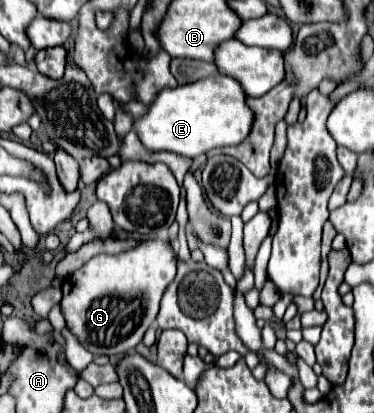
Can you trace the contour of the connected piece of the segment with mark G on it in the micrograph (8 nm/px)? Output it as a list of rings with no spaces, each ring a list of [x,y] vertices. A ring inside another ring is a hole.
[[[145,239],[139,241],[135,247],[121,251],[117,255],[95,255],[83,267],[79,267],[73,275],[63,281],[63,301],[61,311],[65,315],[67,327],[77,335],[81,345],[91,351],[93,355],[121,355],[137,347],[143,339],[149,325],[155,321],[159,311],[159,301],[163,291],[175,279],[177,271],[177,253],[173,251],[171,243],[165,239]]]

